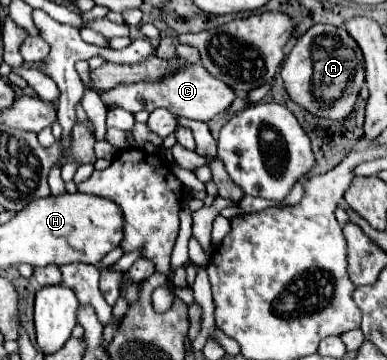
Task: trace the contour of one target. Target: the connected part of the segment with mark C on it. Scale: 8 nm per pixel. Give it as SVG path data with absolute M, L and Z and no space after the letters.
M186 65L184 69L176 71L174 75L162 79L160 83L156 83L156 87L148 87L148 83L134 83L134 85L120 85L112 91L100 93L102 101L106 105L116 103L118 107L130 111L130 113L138 113L138 111L148 111L152 113L158 107L170 109L176 115L188 117L188 119L196 119L196 121L210 121L216 115L224 113L232 101L234 101L234 91L220 79L212 77L202 65Z

